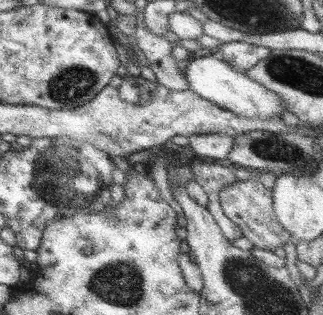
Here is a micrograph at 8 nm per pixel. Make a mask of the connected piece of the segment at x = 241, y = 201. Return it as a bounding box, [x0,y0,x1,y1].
[220,179,292,252]

